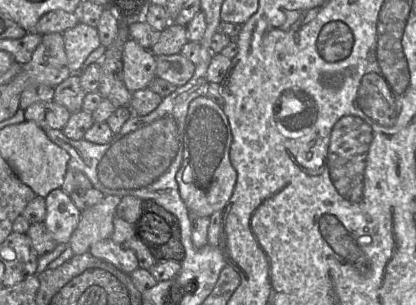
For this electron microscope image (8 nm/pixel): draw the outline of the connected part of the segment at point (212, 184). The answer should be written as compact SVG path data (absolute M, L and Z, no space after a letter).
M206 96L192 100L185 121L183 160L176 174L180 196L192 215L210 217L229 203L237 181L230 160L231 143L232 132L223 108Z

